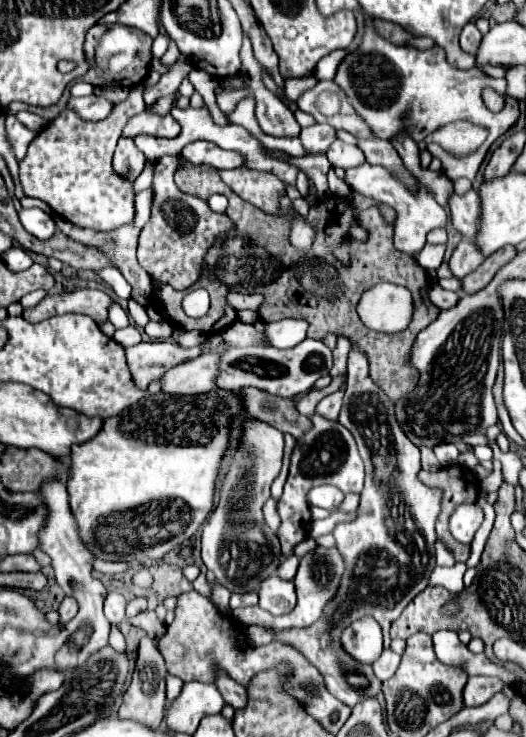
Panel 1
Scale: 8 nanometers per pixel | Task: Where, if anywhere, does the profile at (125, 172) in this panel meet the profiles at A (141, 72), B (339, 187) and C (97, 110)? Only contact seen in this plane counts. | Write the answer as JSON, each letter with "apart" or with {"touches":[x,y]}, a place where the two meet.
{"A":"apart","B":"apart","C":"apart"}

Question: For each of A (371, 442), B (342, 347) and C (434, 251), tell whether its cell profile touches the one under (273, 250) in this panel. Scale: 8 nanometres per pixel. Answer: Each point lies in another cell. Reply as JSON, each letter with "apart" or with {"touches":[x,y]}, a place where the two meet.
{"A":{"touches":[369,373]},"B":{"touches":[347,338]},"C":{"touches":[419,265]}}

